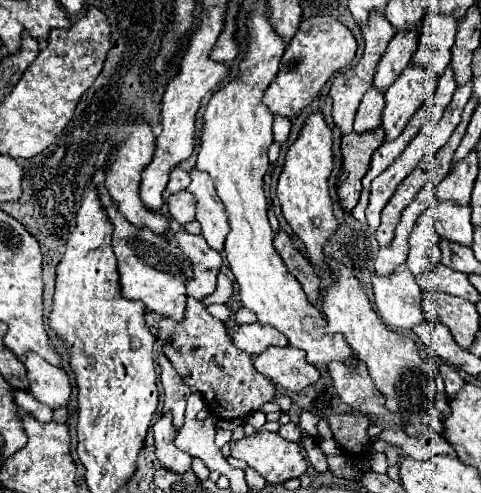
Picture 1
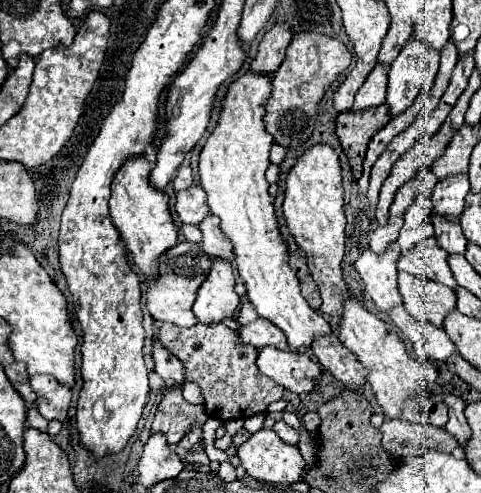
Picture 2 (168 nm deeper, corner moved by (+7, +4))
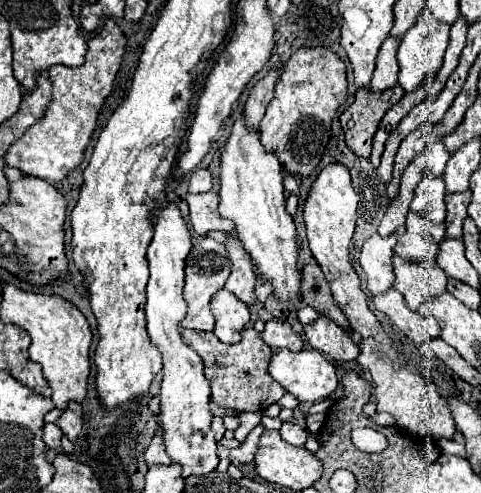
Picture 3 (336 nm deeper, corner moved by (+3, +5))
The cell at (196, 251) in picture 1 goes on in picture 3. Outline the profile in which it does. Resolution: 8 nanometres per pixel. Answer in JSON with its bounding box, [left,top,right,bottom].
[211,287,251,343]

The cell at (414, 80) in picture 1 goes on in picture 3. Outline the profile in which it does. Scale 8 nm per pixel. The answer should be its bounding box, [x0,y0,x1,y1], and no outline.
[397,9,449,93]

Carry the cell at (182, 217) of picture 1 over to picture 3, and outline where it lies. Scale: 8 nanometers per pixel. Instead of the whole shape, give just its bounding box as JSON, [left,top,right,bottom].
[187,193,233,235]

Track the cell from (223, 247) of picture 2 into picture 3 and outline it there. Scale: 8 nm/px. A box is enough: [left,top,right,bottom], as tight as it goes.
[223,235,257,305]

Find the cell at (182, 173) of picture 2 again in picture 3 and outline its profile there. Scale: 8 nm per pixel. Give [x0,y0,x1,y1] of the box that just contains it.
[189,169,213,193]

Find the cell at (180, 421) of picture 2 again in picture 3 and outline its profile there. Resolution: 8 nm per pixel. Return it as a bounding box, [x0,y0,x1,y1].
[145,429,171,465]

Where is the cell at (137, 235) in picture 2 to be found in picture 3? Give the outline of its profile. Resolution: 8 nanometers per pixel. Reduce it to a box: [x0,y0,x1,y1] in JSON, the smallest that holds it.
[147,201,217,477]

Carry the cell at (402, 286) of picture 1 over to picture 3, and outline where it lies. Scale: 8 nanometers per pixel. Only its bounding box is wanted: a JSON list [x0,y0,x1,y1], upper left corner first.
[359,227,403,293]

